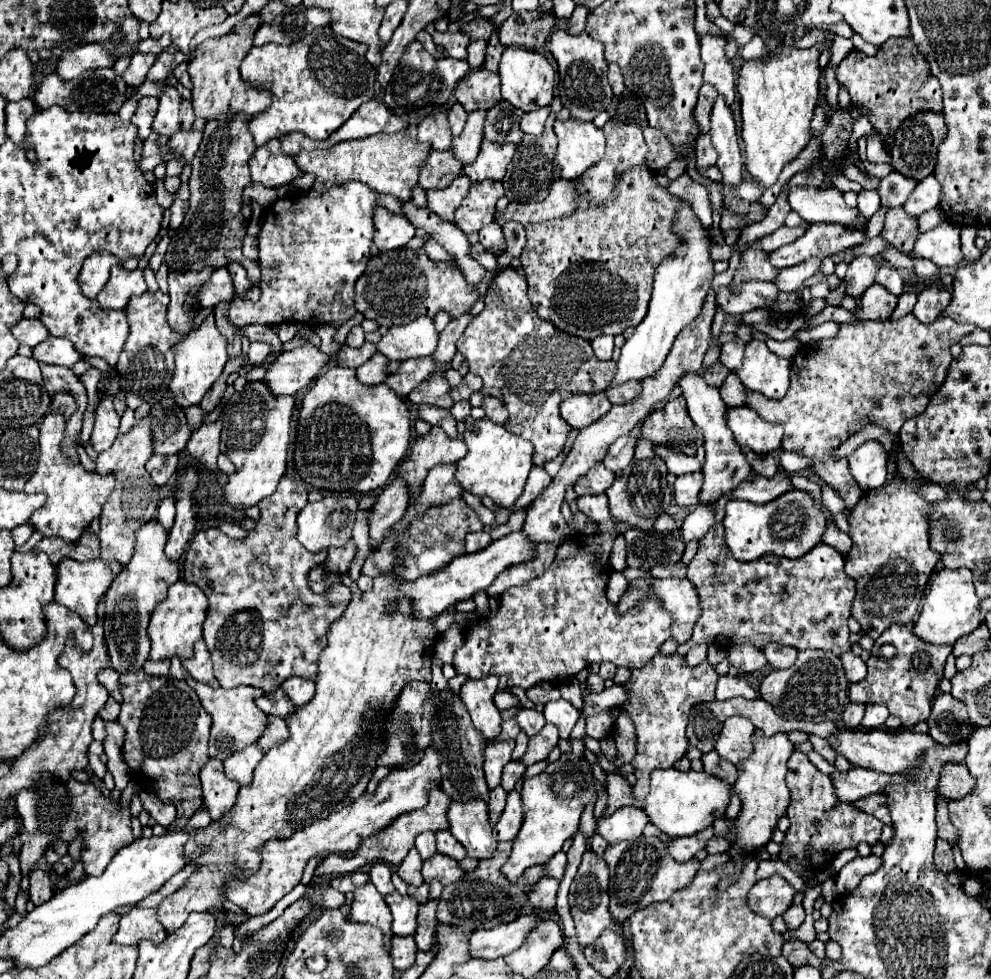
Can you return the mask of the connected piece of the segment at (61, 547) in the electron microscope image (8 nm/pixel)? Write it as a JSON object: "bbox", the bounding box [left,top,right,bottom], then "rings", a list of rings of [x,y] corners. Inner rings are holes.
{"bbox":[34,538,74,566],"rings":[[[44,538],[44,540],[40,540],[40,542],[36,544],[34,550],[36,550],[36,552],[46,552],[48,558],[52,560],[52,564],[56,566],[60,560],[72,556],[72,546],[74,546],[74,544],[70,544],[70,542],[66,542],[66,540],[60,540],[60,538]]]}

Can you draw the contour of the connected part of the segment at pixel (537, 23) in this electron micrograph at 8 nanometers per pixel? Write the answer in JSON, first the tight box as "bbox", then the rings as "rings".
{"bbox":[498,12,554,50],"rings":[[[514,12],[498,30],[504,46],[518,44],[528,50],[540,50],[554,26],[552,12]]]}

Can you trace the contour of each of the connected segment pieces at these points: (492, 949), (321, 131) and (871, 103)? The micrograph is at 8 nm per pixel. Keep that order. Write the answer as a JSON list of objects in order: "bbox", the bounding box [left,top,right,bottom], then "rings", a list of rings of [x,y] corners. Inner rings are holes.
[{"bbox":[470,914,540,960],"rings":[[[526,914],[510,924],[500,924],[490,930],[476,930],[470,936],[470,948],[472,958],[484,958],[484,960],[496,960],[502,958],[514,950],[518,950],[528,932],[532,932],[540,924],[540,916]]]},{"bbox":[240,26,376,146],"rings":[[[330,26],[316,28],[290,46],[252,46],[240,64],[240,74],[250,84],[270,88],[272,92],[270,108],[250,120],[250,132],[256,146],[264,146],[272,138],[292,130],[298,130],[312,140],[326,140],[360,104],[372,100],[376,82],[376,68],[366,60],[364,44],[336,36]]]},{"bbox":[836,36,942,136],"rings":[[[910,36],[884,42],[876,56],[864,56],[864,52],[852,50],[838,66],[836,78],[848,88],[854,104],[872,112],[868,120],[880,132],[880,136],[894,134],[900,122],[918,110],[942,112],[940,82],[932,76],[928,62],[918,52]]]}]

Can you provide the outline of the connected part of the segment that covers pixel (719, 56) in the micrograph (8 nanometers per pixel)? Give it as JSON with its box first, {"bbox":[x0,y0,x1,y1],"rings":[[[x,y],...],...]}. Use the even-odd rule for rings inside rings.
{"bbox":[700,36,736,104],"rings":[[[704,36],[700,40],[702,44],[702,60],[706,64],[704,68],[704,82],[716,86],[716,90],[728,100],[728,104],[734,102],[734,96],[736,96],[736,70],[734,70],[734,64],[726,58],[726,40],[722,36]]]}

